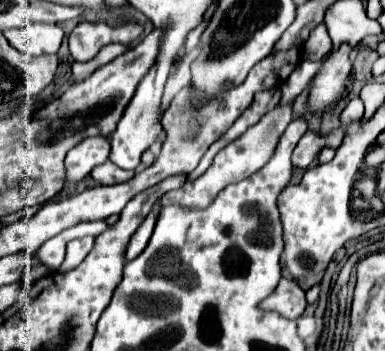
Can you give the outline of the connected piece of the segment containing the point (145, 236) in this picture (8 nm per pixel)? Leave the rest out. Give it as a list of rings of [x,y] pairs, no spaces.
[[[148,214],[146,220],[142,222],[142,226],[134,232],[134,236],[130,238],[130,244],[126,248],[126,260],[134,260],[148,244],[150,236],[152,236],[152,230],[154,230],[154,224],[156,224],[156,214]]]

